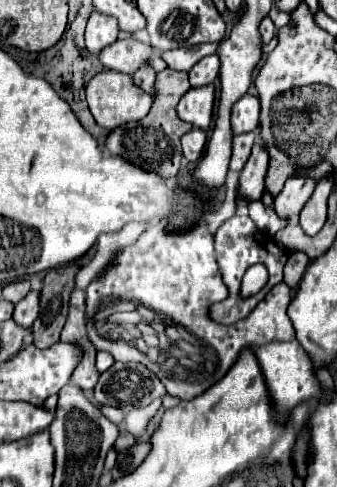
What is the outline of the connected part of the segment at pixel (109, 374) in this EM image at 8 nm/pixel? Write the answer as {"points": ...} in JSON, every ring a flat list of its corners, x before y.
{"points":[[116,361,104,371,94,387,94,401,98,405,114,405,124,411,150,405,154,399,166,395,160,379,140,363]]}

